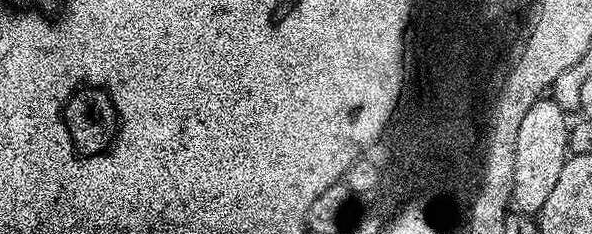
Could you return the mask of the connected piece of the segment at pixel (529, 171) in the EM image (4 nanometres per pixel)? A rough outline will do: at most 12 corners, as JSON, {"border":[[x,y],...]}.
{"border":[[551,97],[518,128],[512,206],[539,215],[568,149],[569,119]]}

